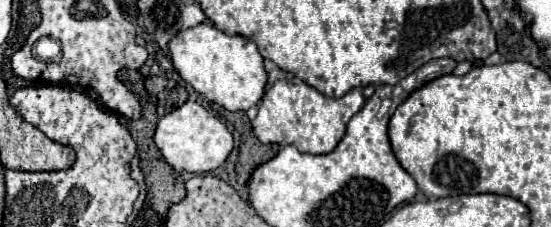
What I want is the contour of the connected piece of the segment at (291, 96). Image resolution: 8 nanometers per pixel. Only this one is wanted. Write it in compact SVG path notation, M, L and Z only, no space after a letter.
M296 77L282 79L276 81L258 101L258 115L252 121L252 129L254 135L264 145L268 143L278 143L280 147L296 145L298 151L302 153L326 155L336 149L336 145L346 133L350 117L354 117L364 107L364 101L366 99L362 95L362 89L352 89L348 95L340 99L330 99Z

